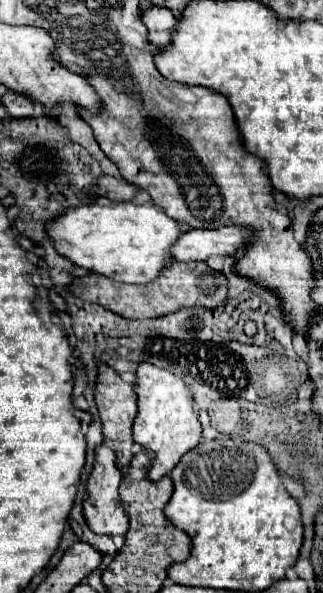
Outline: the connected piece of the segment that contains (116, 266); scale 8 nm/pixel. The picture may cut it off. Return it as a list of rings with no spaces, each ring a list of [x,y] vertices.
[[[131,202],[109,206],[81,204],[59,214],[45,228],[57,252],[75,266],[125,284],[147,284],[155,280],[165,264],[171,262],[169,248],[181,236],[179,222],[169,218],[153,202],[141,206]]]

